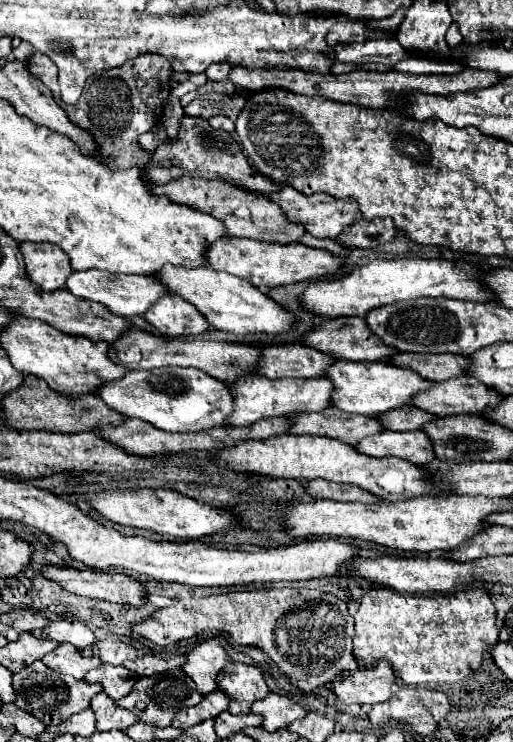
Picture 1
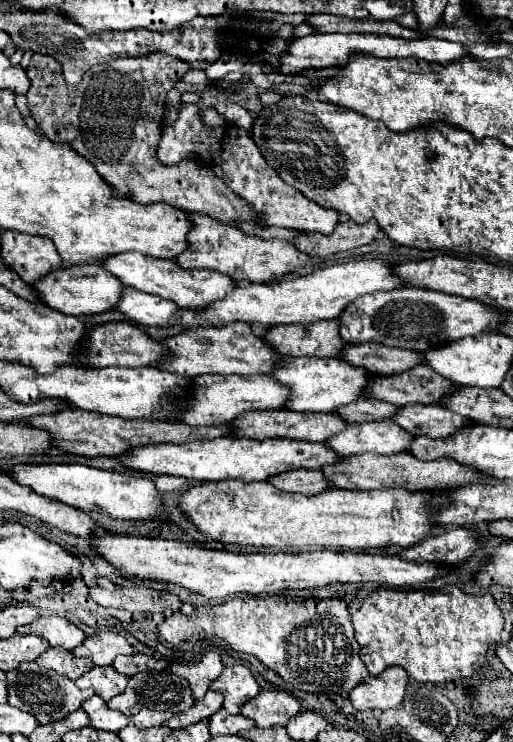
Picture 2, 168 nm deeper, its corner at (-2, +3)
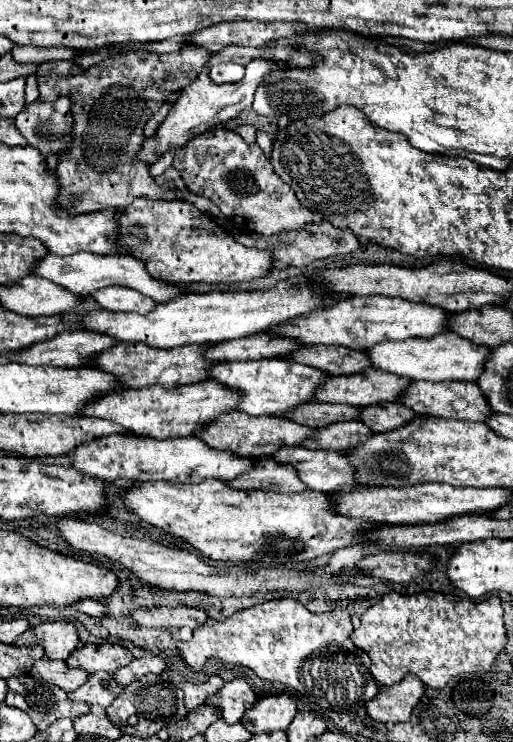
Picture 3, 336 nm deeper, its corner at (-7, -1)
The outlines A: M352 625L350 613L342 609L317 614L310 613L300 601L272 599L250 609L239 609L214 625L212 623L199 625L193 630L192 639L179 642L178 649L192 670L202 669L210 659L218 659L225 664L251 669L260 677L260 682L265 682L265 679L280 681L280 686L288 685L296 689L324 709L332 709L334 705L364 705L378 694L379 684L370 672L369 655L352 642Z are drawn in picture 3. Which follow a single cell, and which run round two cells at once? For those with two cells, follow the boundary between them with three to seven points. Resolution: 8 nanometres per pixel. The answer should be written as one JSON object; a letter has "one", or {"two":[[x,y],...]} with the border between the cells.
{"A":"one"}

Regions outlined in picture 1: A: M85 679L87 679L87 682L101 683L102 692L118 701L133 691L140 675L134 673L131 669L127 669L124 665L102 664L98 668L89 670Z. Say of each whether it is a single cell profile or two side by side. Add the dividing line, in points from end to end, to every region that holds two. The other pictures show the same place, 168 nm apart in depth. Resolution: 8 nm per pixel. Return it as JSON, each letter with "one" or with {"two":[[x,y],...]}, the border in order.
{"A":"one"}

